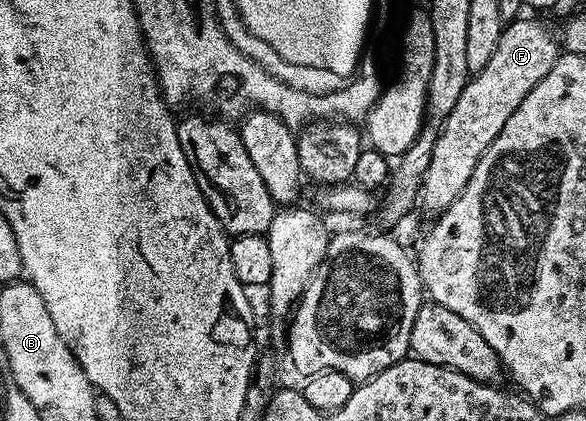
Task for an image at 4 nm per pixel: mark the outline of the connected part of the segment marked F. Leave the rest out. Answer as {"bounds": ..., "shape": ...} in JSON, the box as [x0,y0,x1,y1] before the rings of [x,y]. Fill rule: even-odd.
{"bounds":[418,21,562,216],"shape":[[[524,21],[507,23],[501,29],[494,56],[490,56],[490,64],[486,64],[486,68],[475,71],[474,77],[466,84],[462,96],[458,96],[458,104],[454,104],[454,108],[448,113],[448,119],[439,127],[430,164],[426,168],[424,179],[420,182],[418,195],[418,206],[421,206],[426,213],[432,214],[431,216],[443,214],[446,208],[450,208],[450,204],[454,204],[454,200],[458,200],[470,176],[474,176],[474,168],[478,160],[484,155],[486,148],[494,144],[494,136],[502,132],[502,124],[506,124],[506,120],[514,116],[514,108],[518,108],[518,104],[526,100],[534,84],[538,84],[538,80],[542,80],[542,76],[546,76],[546,72],[550,72],[550,68],[554,68],[554,64],[560,59],[562,47],[557,35],[555,33],[552,35],[540,22]]]}

